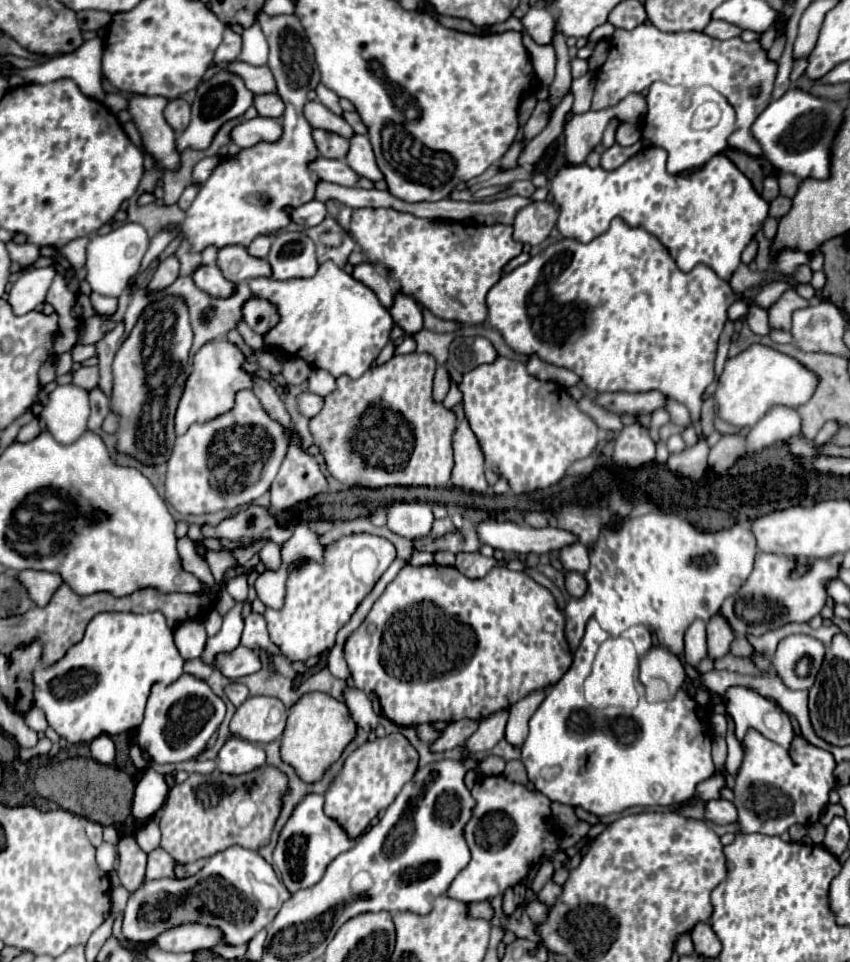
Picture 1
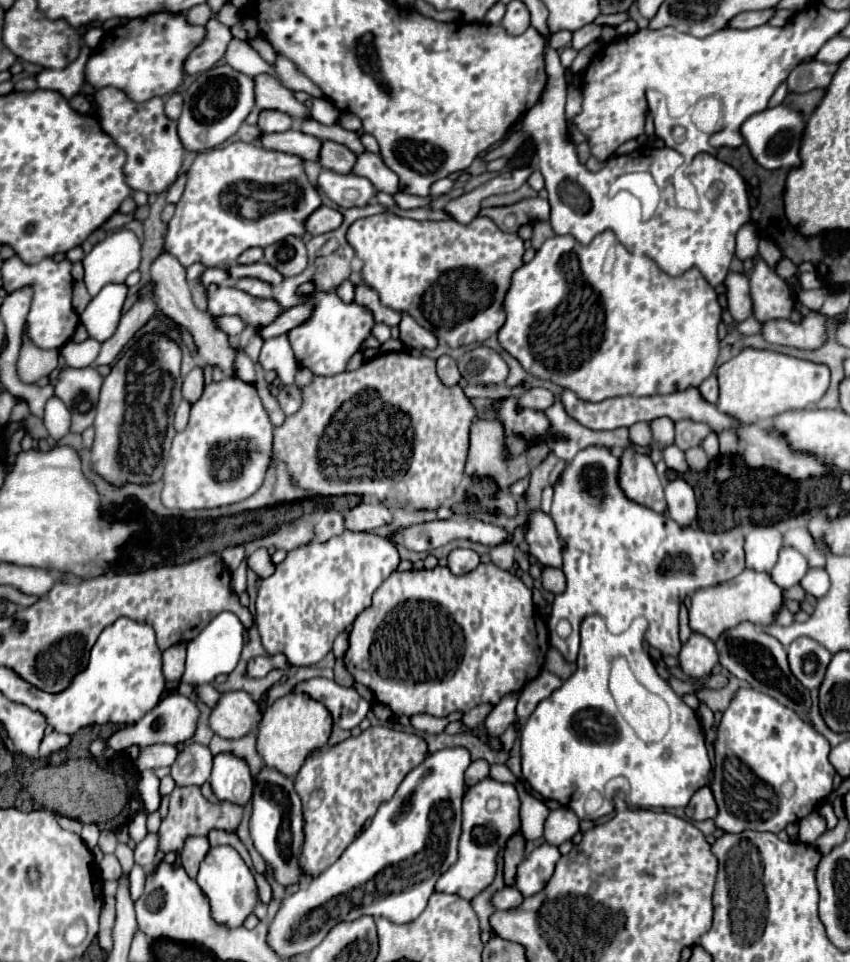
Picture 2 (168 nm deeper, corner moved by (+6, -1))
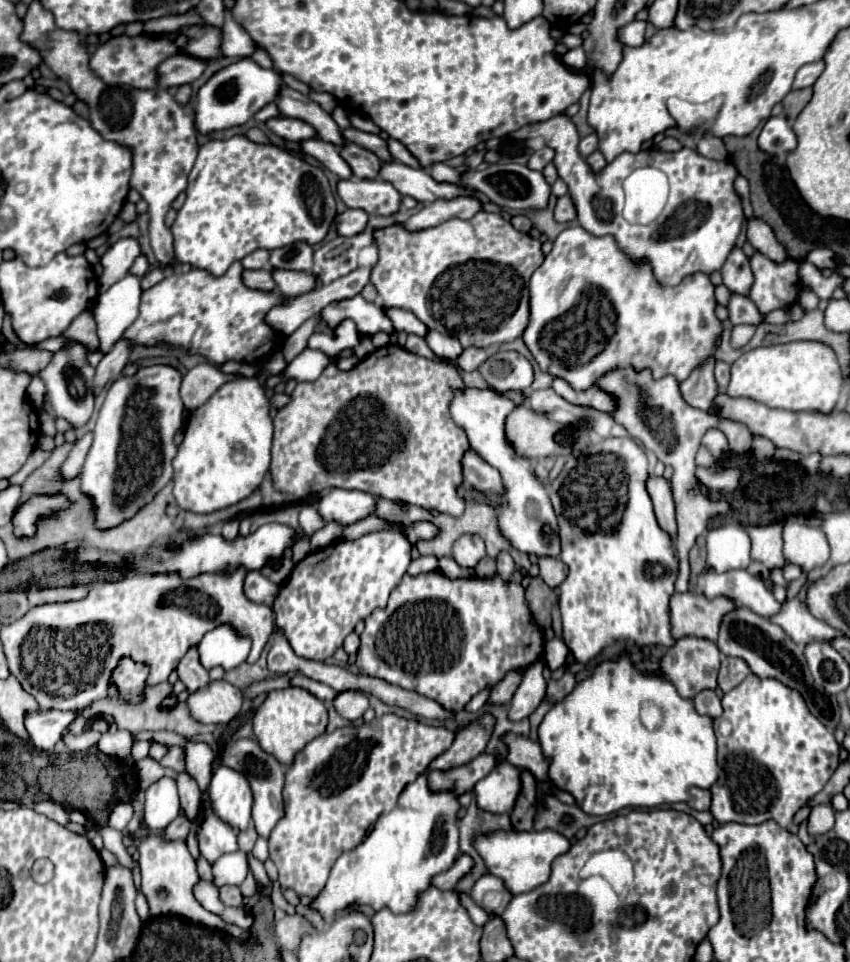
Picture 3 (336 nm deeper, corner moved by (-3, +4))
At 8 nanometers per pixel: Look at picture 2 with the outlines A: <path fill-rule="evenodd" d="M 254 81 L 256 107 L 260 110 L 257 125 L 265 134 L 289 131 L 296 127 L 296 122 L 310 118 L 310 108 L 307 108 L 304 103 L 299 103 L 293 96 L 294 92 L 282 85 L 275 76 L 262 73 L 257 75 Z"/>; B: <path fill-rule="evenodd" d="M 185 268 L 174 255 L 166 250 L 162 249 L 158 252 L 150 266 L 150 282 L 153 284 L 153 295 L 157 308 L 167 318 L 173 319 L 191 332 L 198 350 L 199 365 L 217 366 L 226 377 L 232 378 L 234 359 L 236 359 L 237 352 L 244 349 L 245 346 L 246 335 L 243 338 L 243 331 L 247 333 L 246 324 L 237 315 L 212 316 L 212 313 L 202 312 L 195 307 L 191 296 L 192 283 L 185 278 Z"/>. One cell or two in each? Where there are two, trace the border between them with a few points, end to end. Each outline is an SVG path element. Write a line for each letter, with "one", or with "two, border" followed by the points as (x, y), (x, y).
A: two, border (260, 112), (263, 109), (280, 110), (288, 114), (295, 122)
B: two, border (214, 316), (213, 320), (216, 326), (226, 336), (229, 344), (238, 351)

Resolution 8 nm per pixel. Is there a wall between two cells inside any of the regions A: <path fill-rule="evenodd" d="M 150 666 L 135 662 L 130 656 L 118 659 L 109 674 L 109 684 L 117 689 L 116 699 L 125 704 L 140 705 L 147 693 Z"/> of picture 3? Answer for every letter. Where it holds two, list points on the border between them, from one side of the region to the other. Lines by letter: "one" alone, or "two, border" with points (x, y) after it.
A: one

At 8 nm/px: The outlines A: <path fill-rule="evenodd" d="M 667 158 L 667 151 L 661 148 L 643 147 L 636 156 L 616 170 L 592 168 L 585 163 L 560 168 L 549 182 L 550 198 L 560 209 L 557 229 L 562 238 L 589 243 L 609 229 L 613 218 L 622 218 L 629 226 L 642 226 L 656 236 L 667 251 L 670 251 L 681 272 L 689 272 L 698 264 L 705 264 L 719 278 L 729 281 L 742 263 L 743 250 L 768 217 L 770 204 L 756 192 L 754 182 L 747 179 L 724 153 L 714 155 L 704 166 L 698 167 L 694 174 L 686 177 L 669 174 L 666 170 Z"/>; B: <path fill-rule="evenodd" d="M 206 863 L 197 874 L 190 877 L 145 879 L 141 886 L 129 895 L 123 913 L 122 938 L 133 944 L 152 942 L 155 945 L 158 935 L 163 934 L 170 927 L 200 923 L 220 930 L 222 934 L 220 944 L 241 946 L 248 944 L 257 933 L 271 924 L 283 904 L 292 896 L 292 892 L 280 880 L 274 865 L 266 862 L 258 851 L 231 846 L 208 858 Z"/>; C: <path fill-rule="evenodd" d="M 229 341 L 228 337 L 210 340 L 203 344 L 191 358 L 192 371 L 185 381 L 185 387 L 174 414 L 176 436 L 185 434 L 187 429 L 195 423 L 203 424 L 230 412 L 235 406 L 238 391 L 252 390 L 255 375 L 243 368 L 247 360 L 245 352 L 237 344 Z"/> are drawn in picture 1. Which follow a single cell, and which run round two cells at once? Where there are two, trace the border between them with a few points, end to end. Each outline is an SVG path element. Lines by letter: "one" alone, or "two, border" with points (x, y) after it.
A: one
B: one
C: one

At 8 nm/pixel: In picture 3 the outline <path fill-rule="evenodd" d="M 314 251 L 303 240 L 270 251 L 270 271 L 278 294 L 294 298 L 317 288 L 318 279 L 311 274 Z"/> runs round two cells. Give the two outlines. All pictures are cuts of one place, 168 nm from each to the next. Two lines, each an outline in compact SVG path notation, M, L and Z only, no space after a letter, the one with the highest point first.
M300 240L299 242L293 242L291 245L270 251L269 263L273 269L309 272L313 266L314 251L313 245Z
M270 268L270 271L277 284L277 292L283 297L294 298L294 296L301 296L301 294L314 290L318 285L318 279L313 277L311 271L303 272L280 268Z

